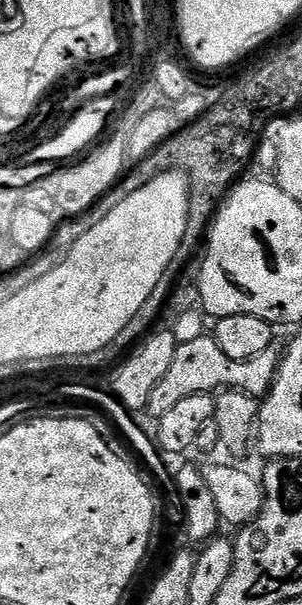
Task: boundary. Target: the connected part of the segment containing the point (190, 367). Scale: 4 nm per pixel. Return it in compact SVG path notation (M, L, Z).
M212 334L197 335L194 339L178 342L175 349L175 358L171 361L167 373L159 380L159 385L155 385L157 391L152 391L150 397L150 407L161 418L163 413L168 411L183 401L183 397L195 397L195 393L220 392L222 389L232 389L242 391L254 397L264 397L268 395L273 378L277 376L277 367L283 358L282 352L276 346L267 348L259 357L251 357L247 361L235 361L219 349L219 345L213 339Z

